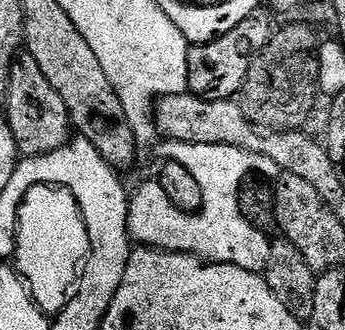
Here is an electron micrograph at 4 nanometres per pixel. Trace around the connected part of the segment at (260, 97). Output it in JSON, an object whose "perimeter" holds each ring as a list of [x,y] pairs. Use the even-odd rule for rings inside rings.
{"perimeter":[[[288,24],[284,29],[273,31],[270,42],[254,58],[250,66],[250,74],[246,74],[246,82],[238,97],[240,109],[256,128],[268,132],[294,132],[305,127],[304,123],[312,116],[316,108],[316,99],[321,99],[318,82],[318,39],[316,32],[308,24]]]}

